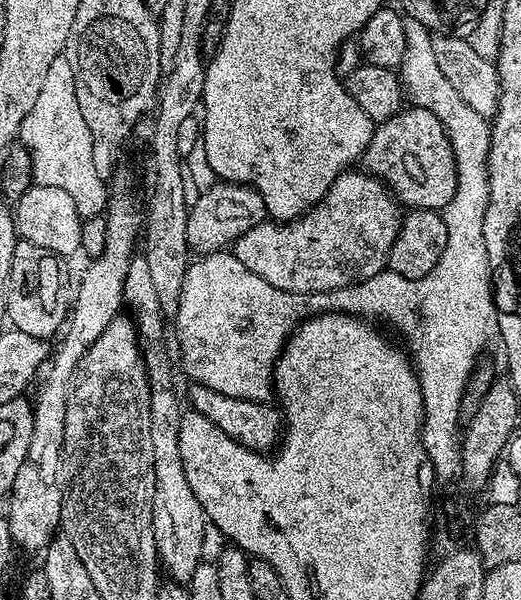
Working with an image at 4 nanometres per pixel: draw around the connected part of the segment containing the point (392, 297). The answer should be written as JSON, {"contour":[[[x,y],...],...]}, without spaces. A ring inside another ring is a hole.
{"contour":[[[409,18],[405,20],[405,33],[407,34],[407,50],[403,50],[403,62],[399,69],[401,78],[401,86],[406,97],[409,96],[414,105],[419,108],[431,110],[431,114],[435,114],[435,118],[439,118],[439,122],[443,122],[447,138],[451,142],[451,150],[455,154],[455,162],[457,163],[457,189],[455,196],[451,198],[451,202],[443,210],[445,225],[447,226],[447,250],[443,250],[443,258],[439,258],[439,262],[435,266],[435,270],[431,270],[431,274],[427,274],[418,280],[411,278],[403,278],[403,274],[398,272],[384,271],[375,274],[375,278],[367,278],[358,284],[351,286],[343,286],[339,290],[331,290],[330,292],[313,292],[311,294],[299,294],[298,292],[284,292],[275,286],[271,286],[271,282],[263,282],[263,278],[259,278],[259,274],[251,274],[251,270],[247,270],[247,266],[243,266],[243,262],[239,262],[239,258],[233,256],[232,251],[222,250],[211,252],[208,255],[198,255],[192,261],[187,270],[187,274],[183,278],[183,294],[179,294],[179,310],[175,317],[177,323],[177,348],[181,351],[181,364],[185,367],[185,372],[190,377],[192,383],[209,386],[211,390],[215,390],[219,394],[227,394],[231,398],[245,398],[247,400],[259,400],[262,402],[270,399],[271,393],[274,391],[273,386],[273,366],[277,363],[277,358],[281,354],[282,348],[285,346],[286,340],[289,339],[291,333],[300,325],[301,321],[306,319],[310,314],[320,314],[323,312],[344,312],[347,316],[360,316],[368,318],[373,322],[382,322],[386,320],[393,328],[398,328],[405,335],[404,343],[407,345],[408,355],[413,361],[414,368],[417,369],[417,377],[419,378],[419,386],[423,394],[423,406],[425,407],[425,422],[421,430],[421,441],[427,450],[427,454],[433,463],[433,474],[438,481],[441,480],[457,480],[461,474],[461,436],[459,429],[463,424],[463,409],[461,399],[465,393],[465,387],[469,381],[469,375],[473,373],[473,369],[479,363],[481,351],[485,348],[485,339],[492,333],[495,328],[495,309],[493,307],[493,281],[489,271],[489,259],[487,258],[487,242],[483,238],[483,218],[487,214],[487,202],[489,201],[489,147],[491,146],[491,138],[489,137],[490,121],[486,117],[475,114],[475,110],[471,110],[471,106],[467,106],[467,102],[463,102],[463,98],[459,98],[459,94],[455,90],[455,86],[451,86],[451,82],[447,82],[447,78],[443,74],[443,70],[439,70],[439,61],[435,59],[435,46],[433,45],[434,33],[430,29],[423,26],[423,22]]]}

